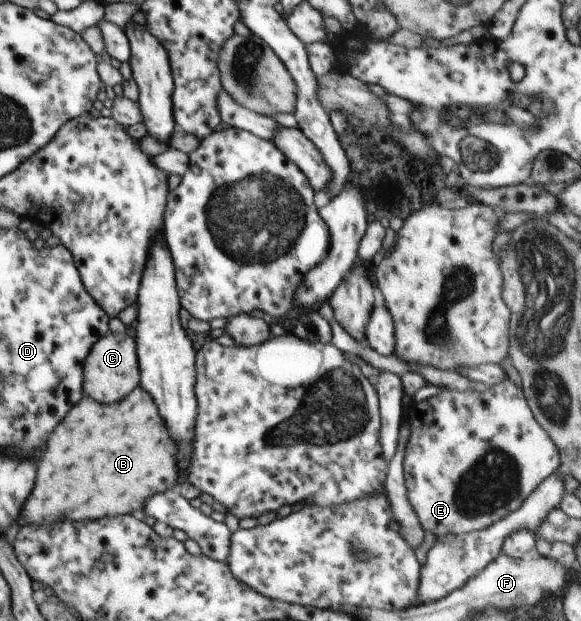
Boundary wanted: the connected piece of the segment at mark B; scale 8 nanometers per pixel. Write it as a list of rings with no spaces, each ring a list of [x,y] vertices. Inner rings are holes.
[[[140,386],[134,388],[124,400],[110,406],[98,404],[96,400],[84,396],[52,432],[50,444],[46,444],[46,450],[38,462],[40,470],[34,490],[26,500],[26,516],[22,510],[20,522],[22,524],[24,520],[26,523],[44,525],[62,516],[82,522],[118,515],[141,515],[147,499],[178,487],[178,453],[177,444],[173,436],[168,434],[152,396]]]

